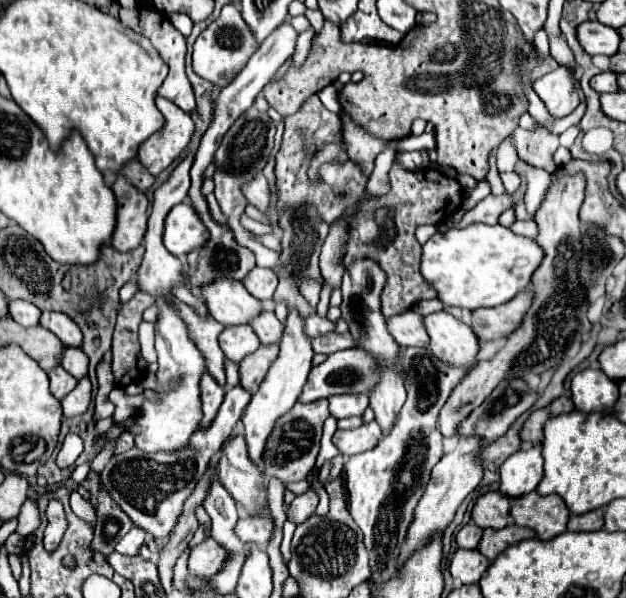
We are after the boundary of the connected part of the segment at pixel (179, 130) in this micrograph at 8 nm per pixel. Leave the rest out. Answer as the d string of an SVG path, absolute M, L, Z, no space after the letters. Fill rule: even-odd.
M158 97L156 105L166 117L166 125L156 131L148 141L138 149L140 163L156 177L160 175L174 159L182 155L194 135L194 121L190 113L182 111L176 103L166 97Z

